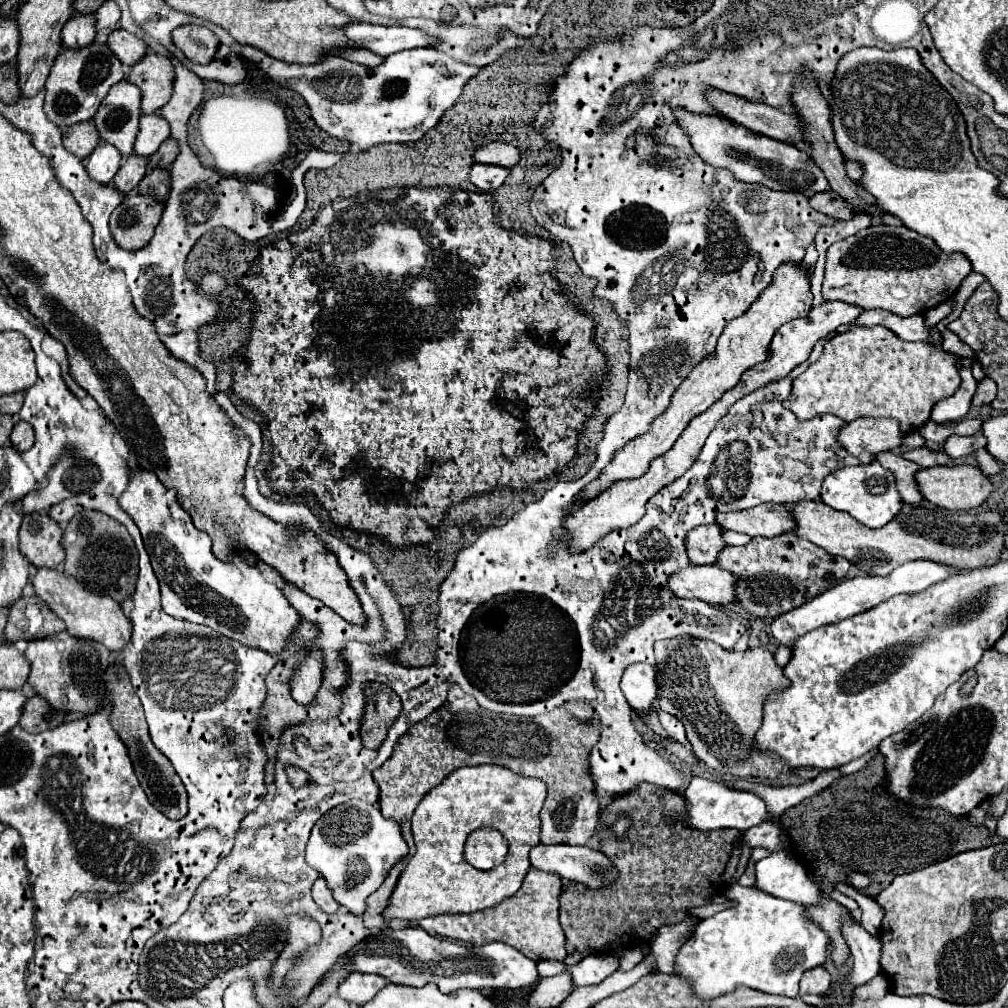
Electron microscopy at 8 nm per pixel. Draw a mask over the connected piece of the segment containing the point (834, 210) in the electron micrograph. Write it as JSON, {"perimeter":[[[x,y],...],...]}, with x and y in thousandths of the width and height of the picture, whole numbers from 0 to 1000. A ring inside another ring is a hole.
{"perimeter":[[[819,188],[819,190],[812,190],[804,196],[804,204],[815,212],[821,212],[829,218],[843,218],[845,216],[845,208],[839,206],[837,198],[827,190],[827,188]]]}

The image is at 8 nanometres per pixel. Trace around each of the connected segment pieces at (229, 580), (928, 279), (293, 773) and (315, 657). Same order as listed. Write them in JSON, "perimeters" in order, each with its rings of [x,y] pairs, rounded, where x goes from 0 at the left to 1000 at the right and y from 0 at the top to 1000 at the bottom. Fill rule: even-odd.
{"perimeters":[[[[127,464],[127,470],[127,482],[117,500],[141,528],[159,577],[161,603],[173,613],[208,621],[216,629],[238,635],[244,641],[260,643],[268,649],[280,647],[282,635],[296,621],[298,611],[276,581],[262,575],[258,565],[244,560],[238,550],[230,550],[226,558],[214,554],[208,532],[190,520],[188,510],[177,500],[175,488],[165,486],[153,468]]],[[[863,224],[821,246],[815,292],[817,298],[851,302],[857,308],[875,306],[907,313],[940,300],[962,270],[964,264],[956,252],[935,252],[923,236],[915,236],[899,224]]],[[[284,760],[284,768],[286,768],[286,774],[288,774],[288,778],[290,778],[292,782],[302,780],[302,778],[308,774],[306,768],[302,768],[300,764],[296,764],[294,760]]],[[[312,647],[304,653],[304,657],[294,665],[290,673],[290,690],[298,698],[308,698],[319,675],[319,651]]]]}

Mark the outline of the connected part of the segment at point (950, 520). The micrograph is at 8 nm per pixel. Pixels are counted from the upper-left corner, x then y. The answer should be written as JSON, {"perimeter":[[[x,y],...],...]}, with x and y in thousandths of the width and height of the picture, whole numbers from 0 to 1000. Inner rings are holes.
{"perimeter":[[[794,496],[784,500],[784,514],[788,516],[788,530],[817,544],[821,550],[841,554],[851,565],[859,569],[879,571],[901,556],[929,556],[938,558],[948,565],[972,563],[978,556],[988,556],[996,542],[994,532],[998,520],[992,508],[982,508],[978,514],[964,510],[950,510],[935,506],[923,498],[905,502],[897,500],[897,506],[875,524],[861,524],[843,514],[839,508],[829,508],[813,496]]]}

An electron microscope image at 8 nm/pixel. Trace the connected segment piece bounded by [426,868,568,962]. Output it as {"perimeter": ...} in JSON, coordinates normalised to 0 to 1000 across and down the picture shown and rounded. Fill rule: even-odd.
{"perimeter":[[[526,861],[518,881],[502,891],[500,895],[476,903],[476,905],[466,905],[466,907],[438,907],[425,911],[425,925],[433,925],[442,931],[450,933],[460,933],[468,937],[482,937],[488,933],[498,933],[504,938],[516,942],[524,950],[530,950],[532,954],[536,952],[560,952],[563,948],[562,944],[562,929],[554,913],[554,901],[556,901],[556,885],[558,885],[558,871],[554,871],[548,865],[538,865]]]}

